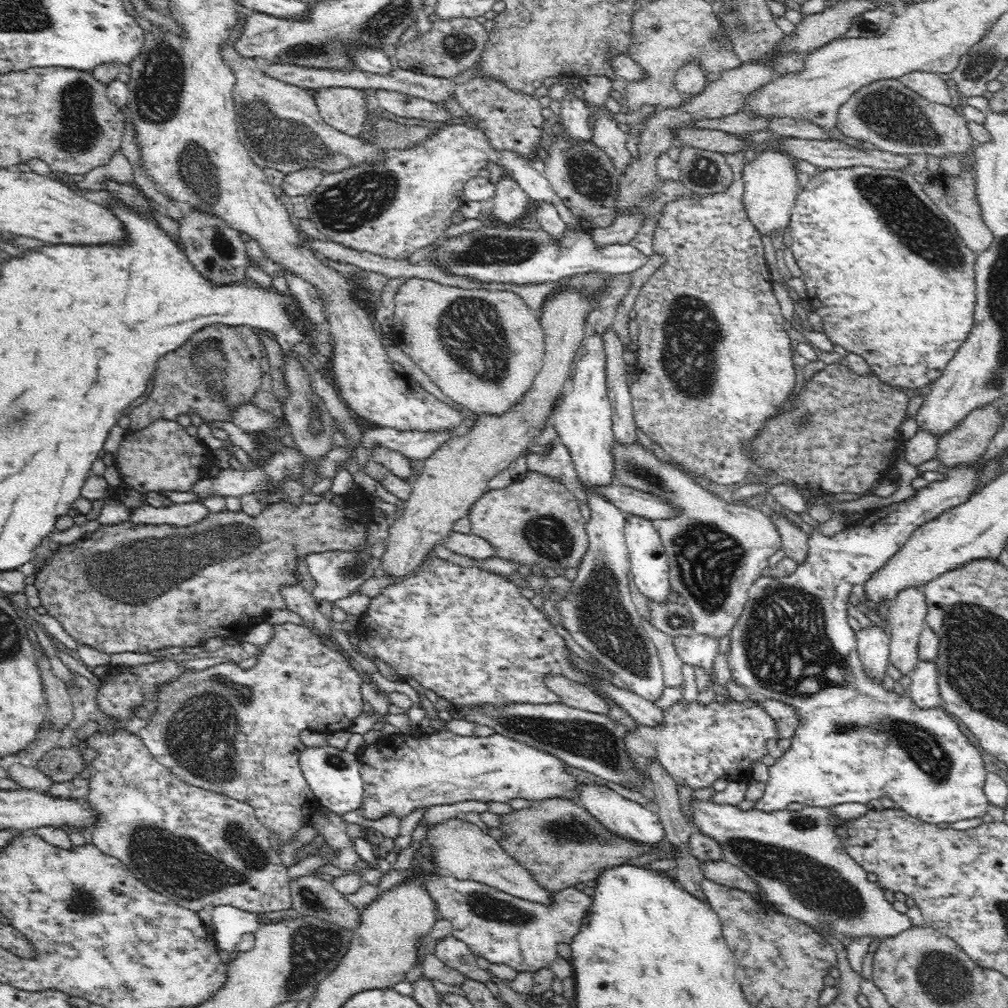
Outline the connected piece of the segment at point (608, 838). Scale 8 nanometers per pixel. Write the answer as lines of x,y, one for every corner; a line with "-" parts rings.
562,797
533,801
530,807
500,818
499,829
504,832
504,838
497,841
540,886
554,894
569,886
578,886
580,882
597,880
599,872
620,864
630,865
634,858
642,858
644,854
654,856
654,845
646,846
612,833
587,814
578,802

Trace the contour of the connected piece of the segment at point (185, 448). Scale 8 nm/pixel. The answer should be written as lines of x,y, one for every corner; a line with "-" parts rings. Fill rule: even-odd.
160,418
150,422
148,428
126,436
116,458
122,480
132,490
144,494
160,494
160,490
191,492
198,480
206,478
211,461
210,450
199,439
190,436
178,422

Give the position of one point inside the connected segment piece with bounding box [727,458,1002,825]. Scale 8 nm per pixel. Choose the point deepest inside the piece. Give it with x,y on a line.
856,741

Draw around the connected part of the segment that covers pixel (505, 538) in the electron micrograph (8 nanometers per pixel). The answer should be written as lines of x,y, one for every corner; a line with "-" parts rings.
537,471
514,482
506,490
492,490
483,494
471,506
472,534
486,541
494,550
495,558
520,563
528,568
570,568
586,560
589,537
579,500
556,478
542,476

